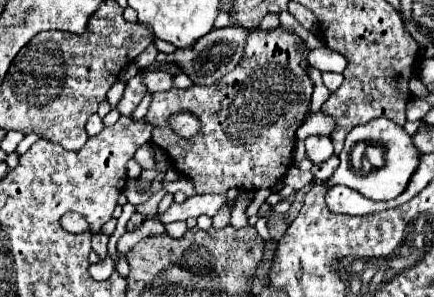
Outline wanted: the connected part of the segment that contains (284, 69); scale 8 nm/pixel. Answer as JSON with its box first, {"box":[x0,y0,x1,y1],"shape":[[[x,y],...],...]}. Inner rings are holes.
{"box":[145,27,313,195],"shape":[[[277,27],[269,33],[255,29],[247,37],[245,53],[237,67],[213,85],[193,85],[187,89],[171,89],[153,95],[153,101],[145,115],[145,119],[155,125],[151,143],[161,147],[173,161],[175,169],[179,173],[185,173],[185,177],[195,183],[199,195],[225,193],[227,189],[255,191],[261,187],[275,187],[283,179],[287,167],[293,163],[291,159],[295,149],[295,131],[303,123],[313,93],[313,83],[305,71],[307,61],[299,55],[297,41],[299,37],[283,27]],[[181,109],[195,111],[195,115],[199,115],[203,123],[203,131],[195,139],[183,139],[167,127],[167,117]]]}

